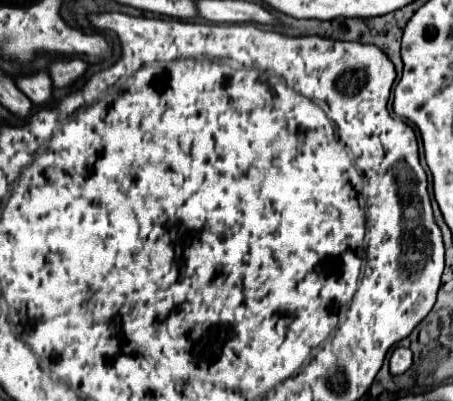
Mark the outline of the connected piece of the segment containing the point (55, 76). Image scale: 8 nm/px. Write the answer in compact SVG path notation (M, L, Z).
M59 58L49 64L49 76L57 88L69 88L85 72L85 68L87 64L79 58L73 58L73 60Z

